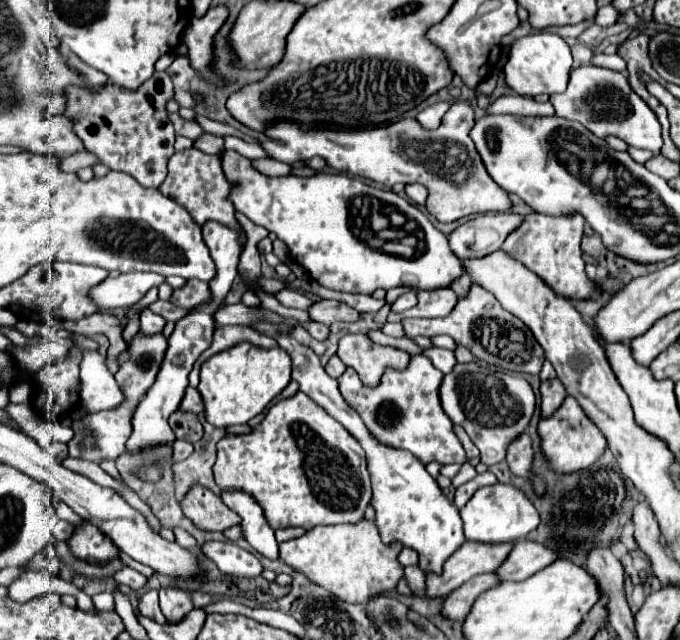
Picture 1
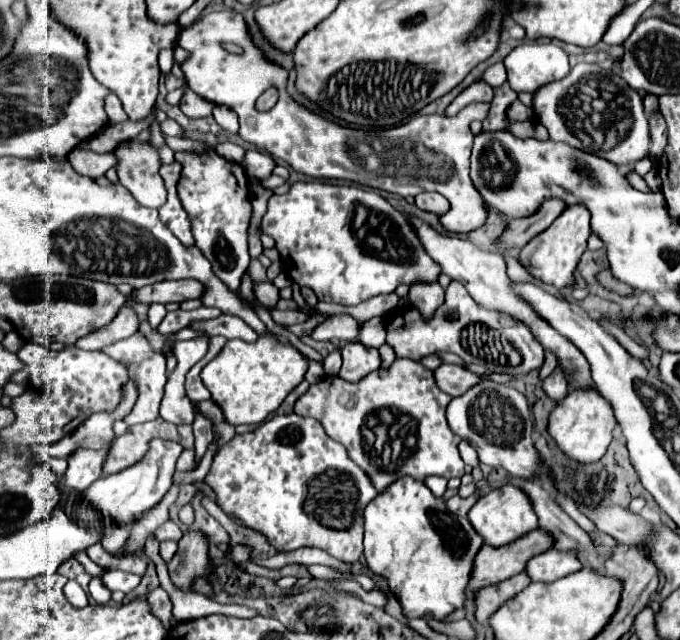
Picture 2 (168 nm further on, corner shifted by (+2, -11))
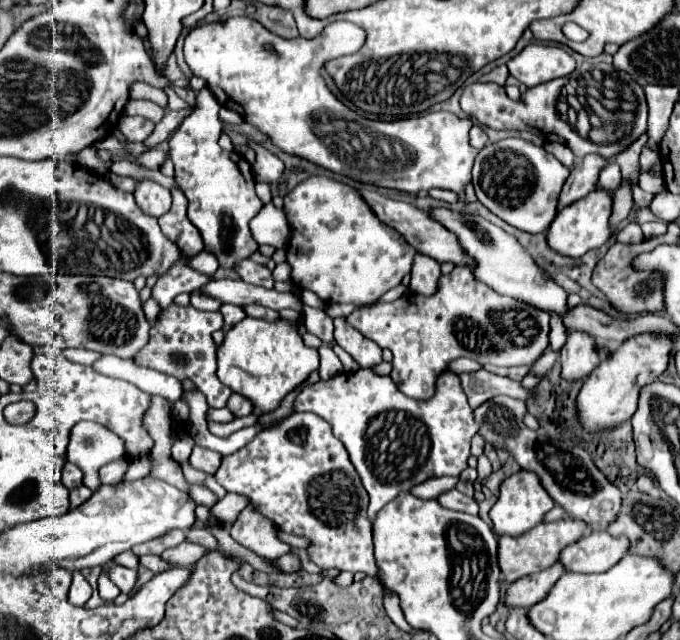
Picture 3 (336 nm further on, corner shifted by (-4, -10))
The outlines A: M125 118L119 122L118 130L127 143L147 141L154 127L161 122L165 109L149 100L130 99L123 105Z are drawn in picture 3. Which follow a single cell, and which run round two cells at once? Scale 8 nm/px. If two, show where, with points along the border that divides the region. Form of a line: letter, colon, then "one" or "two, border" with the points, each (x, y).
A: two, border (125, 117), (141, 115), (152, 121), (155, 125)

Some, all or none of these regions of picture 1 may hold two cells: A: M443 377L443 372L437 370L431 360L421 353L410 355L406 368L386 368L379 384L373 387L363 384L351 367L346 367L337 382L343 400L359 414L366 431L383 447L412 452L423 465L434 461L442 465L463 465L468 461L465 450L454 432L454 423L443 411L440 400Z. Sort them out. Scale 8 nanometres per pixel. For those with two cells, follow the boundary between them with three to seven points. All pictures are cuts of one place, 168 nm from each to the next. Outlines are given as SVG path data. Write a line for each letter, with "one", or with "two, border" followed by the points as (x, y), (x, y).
A: one

